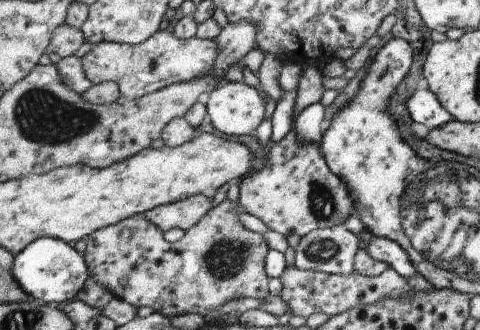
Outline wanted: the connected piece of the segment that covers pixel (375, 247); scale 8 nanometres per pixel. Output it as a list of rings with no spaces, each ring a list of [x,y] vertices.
[[[375,237],[369,242],[366,250],[374,260],[385,262],[402,278],[409,279],[418,274],[407,252],[397,242],[384,237]]]

